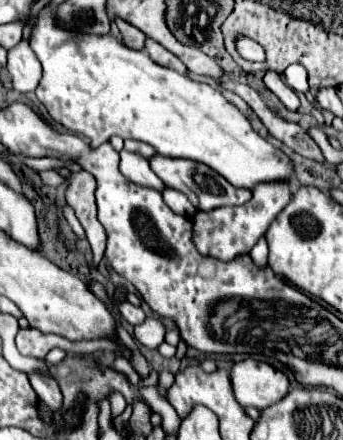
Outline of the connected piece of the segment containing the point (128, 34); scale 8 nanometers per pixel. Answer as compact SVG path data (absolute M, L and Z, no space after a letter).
M119 19L119 21L115 21L115 25L119 27L119 33L121 33L121 37L123 37L123 45L127 47L133 47L133 49L137 49L137 51L143 51L145 49L145 35L139 31L139 29L135 29L133 25L129 25L127 21L123 21L123 19Z

